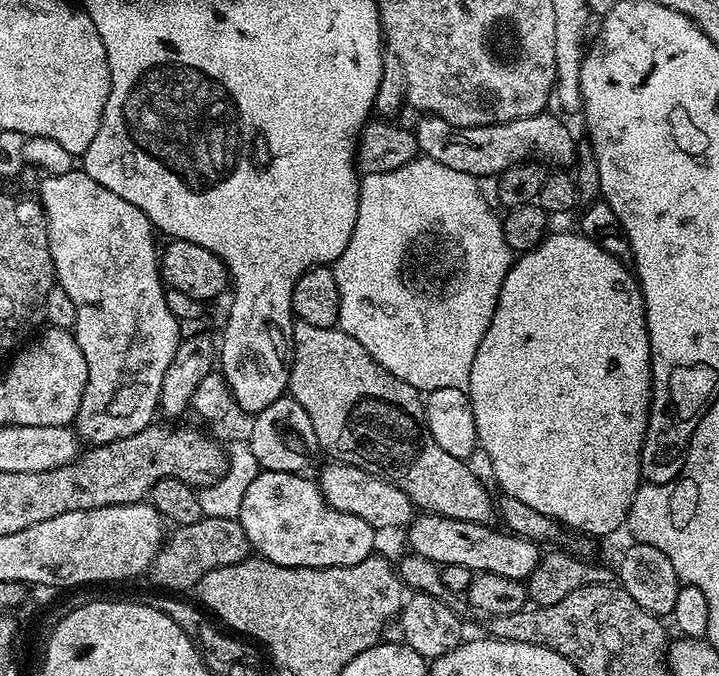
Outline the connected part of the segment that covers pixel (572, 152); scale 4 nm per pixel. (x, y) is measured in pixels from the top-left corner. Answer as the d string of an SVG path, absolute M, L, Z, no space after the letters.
M545 110L505 124L487 124L480 127L456 127L445 119L425 115L415 124L414 131L421 155L428 156L450 170L461 171L477 178L494 178L501 172L510 170L510 166L529 163L533 157L541 165L553 164L553 169L564 170L576 163L578 140L577 137L572 137L571 130L559 120L559 115L551 116L550 113L551 111Z

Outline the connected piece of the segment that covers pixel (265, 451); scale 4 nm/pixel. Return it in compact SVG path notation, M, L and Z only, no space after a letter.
M290 394L279 396L266 410L255 413L251 417L252 429L246 434L246 441L259 467L265 472L307 473L316 452L321 451L318 438L314 434L314 426L310 426L310 414L298 406L298 402Z

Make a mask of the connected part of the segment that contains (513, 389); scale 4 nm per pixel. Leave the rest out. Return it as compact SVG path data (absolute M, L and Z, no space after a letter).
M576 230L552 234L545 235L535 248L515 257L512 269L502 282L494 318L490 318L490 326L478 346L478 354L474 354L466 391L474 410L479 447L482 452L484 448L488 455L497 482L505 488L503 491L518 498L518 502L526 502L526 506L534 506L538 514L559 520L565 529L577 528L588 536L608 536L625 527L630 502L634 502L634 494L642 483L640 455L646 438L648 407L652 405L652 351L648 320L644 316L644 295L640 293L640 282L633 269L626 268L623 261L606 254L606 250L602 250L602 246L588 236L582 236Z

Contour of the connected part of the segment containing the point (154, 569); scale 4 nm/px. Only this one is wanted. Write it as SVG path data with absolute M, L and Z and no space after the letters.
M204 516L198 522L183 525L177 532L180 533L173 540L171 537L164 547L160 549L156 561L152 563L150 569L150 577L152 576L153 582L161 584L164 587L161 589L167 590L169 593L184 594L187 588L188 591L195 589L196 585L200 583L200 579L206 574L210 574L210 570L214 570L218 566L230 566L249 559L250 545L239 519Z

